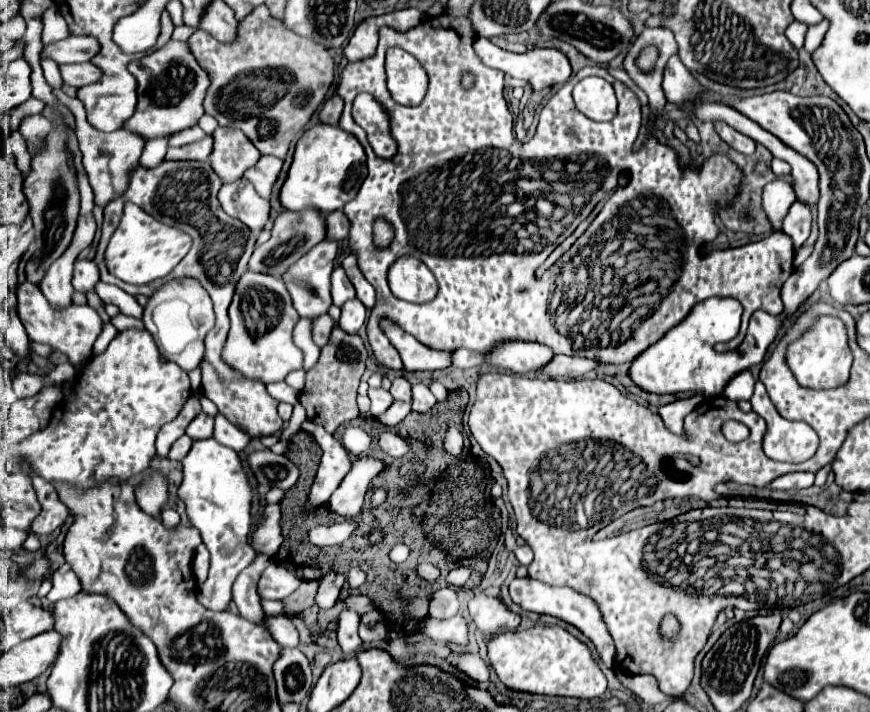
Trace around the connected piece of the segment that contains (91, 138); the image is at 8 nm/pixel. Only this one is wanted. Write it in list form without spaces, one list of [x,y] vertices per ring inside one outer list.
[[[53,89],[52,92],[75,117],[75,134],[79,150],[83,152],[83,166],[89,174],[89,180],[91,180],[91,186],[95,192],[95,204],[103,206],[103,204],[107,204],[107,200],[111,200],[111,196],[119,196],[119,192],[123,192],[123,188],[127,188],[127,184],[125,184],[127,172],[131,172],[131,168],[139,162],[139,156],[145,146],[145,138],[131,130],[119,130],[119,132],[111,132],[111,134],[99,132],[87,124],[86,111],[78,98],[68,97],[62,89]]]

